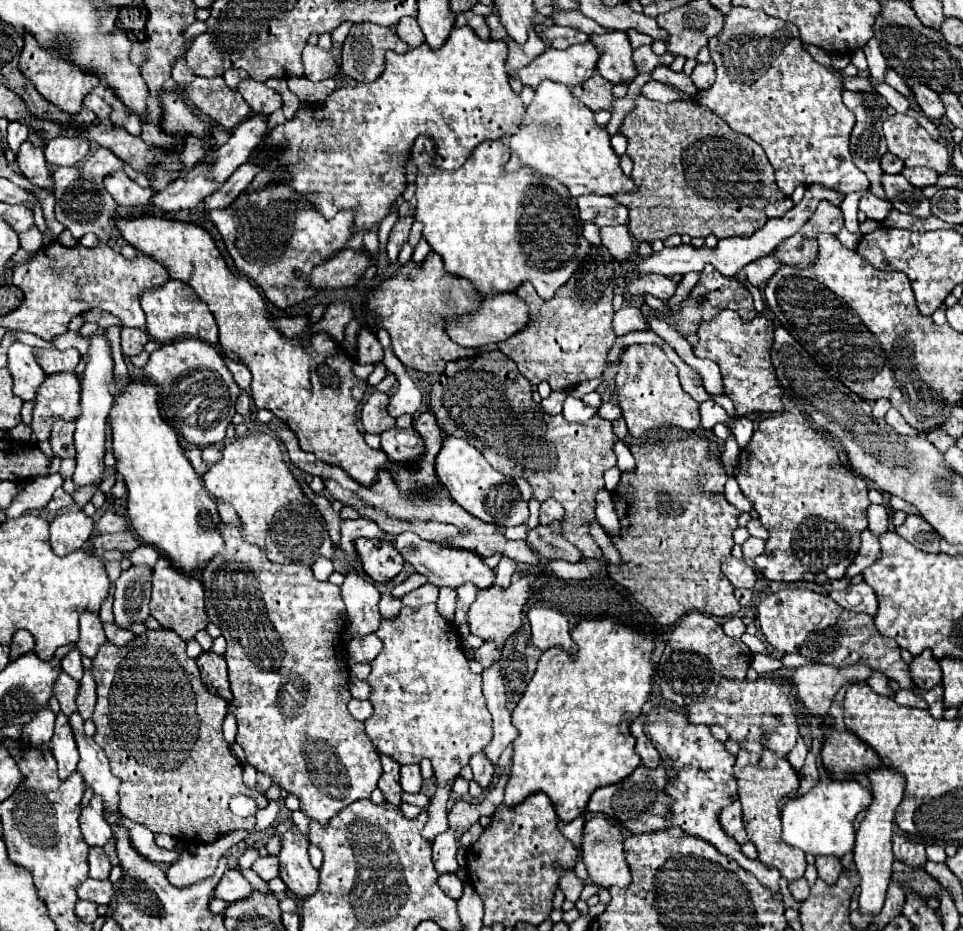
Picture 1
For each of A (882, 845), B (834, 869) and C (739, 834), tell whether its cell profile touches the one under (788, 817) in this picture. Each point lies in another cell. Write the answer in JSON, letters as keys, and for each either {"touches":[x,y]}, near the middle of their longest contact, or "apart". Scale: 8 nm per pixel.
{"A":{"touches":[871,800]},"B":{"touches":[828,856]},"C":"apart"}

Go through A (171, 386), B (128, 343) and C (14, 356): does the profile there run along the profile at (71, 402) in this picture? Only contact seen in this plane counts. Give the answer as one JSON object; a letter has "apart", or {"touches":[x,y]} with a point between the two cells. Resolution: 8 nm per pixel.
{"A":"apart","B":"apart","C":{"touches":[39,386]}}

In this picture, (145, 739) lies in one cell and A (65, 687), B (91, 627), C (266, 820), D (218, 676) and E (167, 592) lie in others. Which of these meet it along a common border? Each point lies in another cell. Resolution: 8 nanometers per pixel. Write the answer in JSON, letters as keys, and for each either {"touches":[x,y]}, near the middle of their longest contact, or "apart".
{"A":"apart","B":{"touches":[98,649]},"C":{"touches":[255,813]},"D":{"touches":[207,687]},"E":{"touches":[176,633]}}

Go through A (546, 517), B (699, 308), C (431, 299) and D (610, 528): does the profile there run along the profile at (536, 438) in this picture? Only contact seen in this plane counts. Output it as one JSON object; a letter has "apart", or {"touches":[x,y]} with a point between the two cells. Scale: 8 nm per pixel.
{"A":{"touches":[558,502]},"B":"apart","C":{"touches":[458,359]},"D":{"touches":[596,504]}}

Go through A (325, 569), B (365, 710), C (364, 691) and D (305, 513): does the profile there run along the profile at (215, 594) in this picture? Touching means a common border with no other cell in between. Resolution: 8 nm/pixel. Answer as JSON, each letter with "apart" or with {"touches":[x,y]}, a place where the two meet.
{"A":{"touches":[316,577]},"B":{"touches":[351,714]},"C":{"touches":[348,687]},"D":{"touches":[265,552]}}

